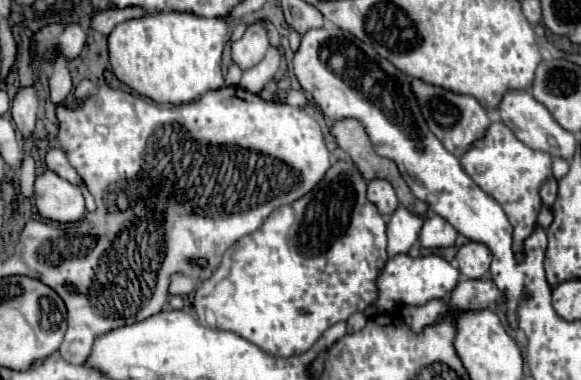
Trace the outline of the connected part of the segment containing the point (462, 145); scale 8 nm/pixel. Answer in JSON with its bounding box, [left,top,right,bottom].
[410,79,490,157]

